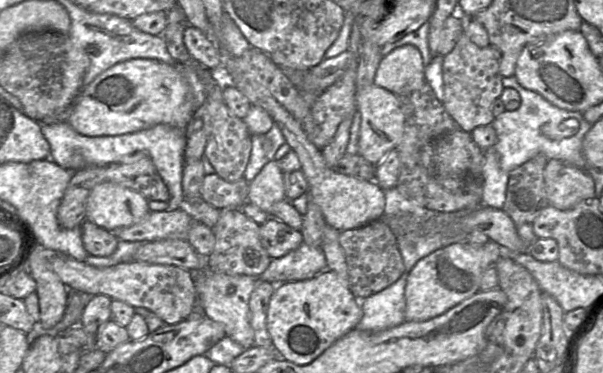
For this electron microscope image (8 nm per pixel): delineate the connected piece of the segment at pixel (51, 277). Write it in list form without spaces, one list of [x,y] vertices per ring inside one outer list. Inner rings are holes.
[[[35,243],[29,251],[27,263],[23,266],[25,272],[37,283],[36,293],[40,308],[39,323],[46,330],[53,328],[62,319],[69,292],[71,292],[51,267],[54,254],[61,253]]]

